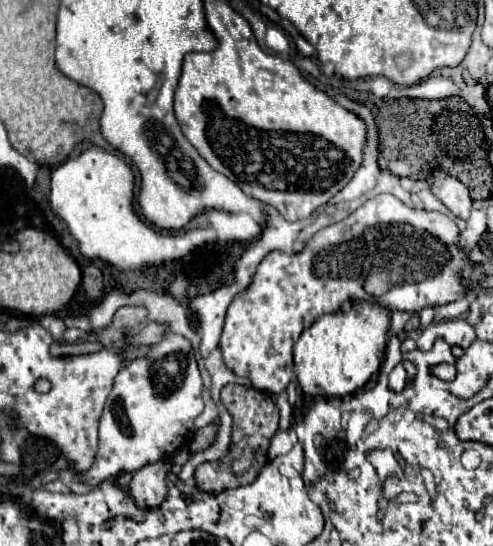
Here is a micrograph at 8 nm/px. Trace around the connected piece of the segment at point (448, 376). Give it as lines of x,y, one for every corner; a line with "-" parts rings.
439,364
433,368
433,374
439,376
441,380
451,382
451,380
455,380
455,366
453,364

